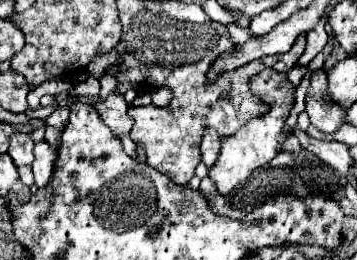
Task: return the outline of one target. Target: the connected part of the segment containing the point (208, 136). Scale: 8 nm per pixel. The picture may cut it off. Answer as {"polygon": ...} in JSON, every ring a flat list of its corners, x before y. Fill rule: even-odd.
{"polygon":[[207,128,201,138,201,156,207,166,215,164,219,158,219,134,213,128]]}

